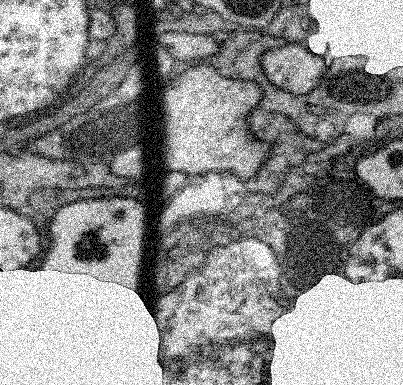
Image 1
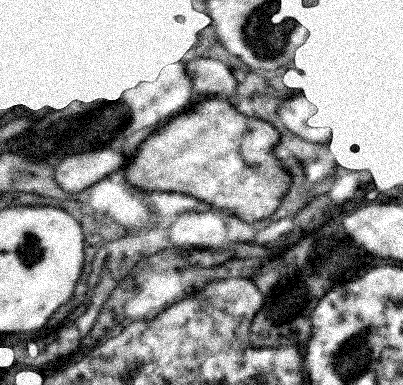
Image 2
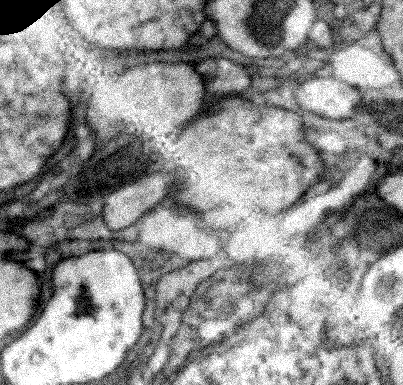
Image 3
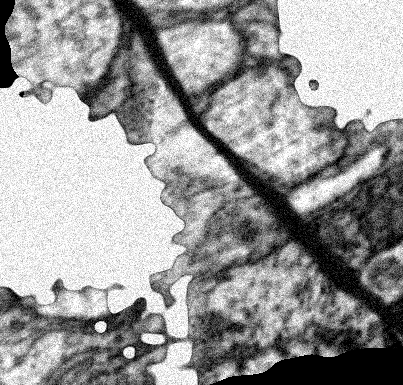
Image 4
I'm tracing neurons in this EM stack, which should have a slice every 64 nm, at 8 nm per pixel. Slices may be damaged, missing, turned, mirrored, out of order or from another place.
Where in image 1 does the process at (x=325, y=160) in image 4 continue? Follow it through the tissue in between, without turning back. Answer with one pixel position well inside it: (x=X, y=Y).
(x=194, y=124)

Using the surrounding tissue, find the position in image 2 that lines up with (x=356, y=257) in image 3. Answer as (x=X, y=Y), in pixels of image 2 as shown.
(x=316, y=283)

